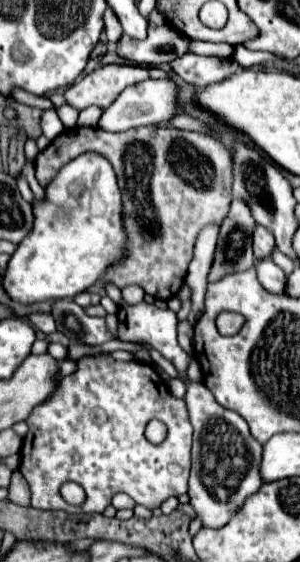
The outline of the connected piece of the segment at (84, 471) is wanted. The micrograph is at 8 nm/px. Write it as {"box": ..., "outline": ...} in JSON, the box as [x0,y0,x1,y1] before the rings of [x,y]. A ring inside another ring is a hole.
{"box":[20,353,192,513],"outline":[[[108,353],[84,355],[76,361],[76,371],[64,377],[52,391],[52,399],[34,407],[26,419],[28,433],[22,443],[20,471],[30,485],[32,505],[36,509],[62,509],[68,513],[102,513],[118,491],[128,493],[136,503],[154,509],[160,507],[168,497],[178,497],[188,491],[190,473],[190,449],[192,449],[192,427],[184,401],[170,395],[167,384],[160,373],[142,361],[116,361]],[[150,419],[158,419],[168,427],[168,435],[162,443],[154,445],[146,439],[144,431]],[[66,481],[78,483],[86,491],[82,505],[70,505],[62,499],[60,487]]]}

